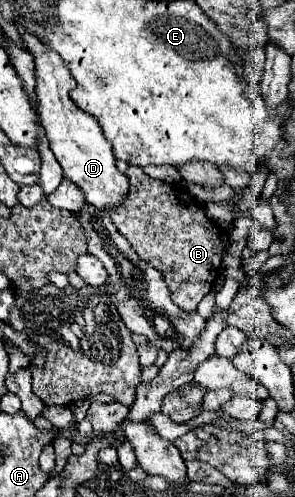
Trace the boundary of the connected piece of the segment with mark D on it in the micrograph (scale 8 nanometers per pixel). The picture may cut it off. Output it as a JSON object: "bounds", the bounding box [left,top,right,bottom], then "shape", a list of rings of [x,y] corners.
{"bounds":[18,26,130,208],"shape":[[[18,26],[18,34],[22,38],[22,44],[28,48],[28,52],[34,58],[34,72],[36,72],[34,78],[36,78],[36,100],[38,100],[40,124],[50,142],[50,150],[54,152],[56,160],[60,162],[64,170],[64,176],[68,176],[72,182],[76,182],[84,190],[86,202],[98,208],[114,206],[126,196],[130,184],[128,184],[128,178],[114,164],[116,158],[110,150],[110,142],[106,142],[96,118],[90,118],[90,114],[78,110],[78,106],[72,102],[70,90],[74,86],[74,78],[70,76],[62,58],[58,58],[58,54],[54,54],[50,48],[42,46],[38,38],[22,30],[20,26]]]}

